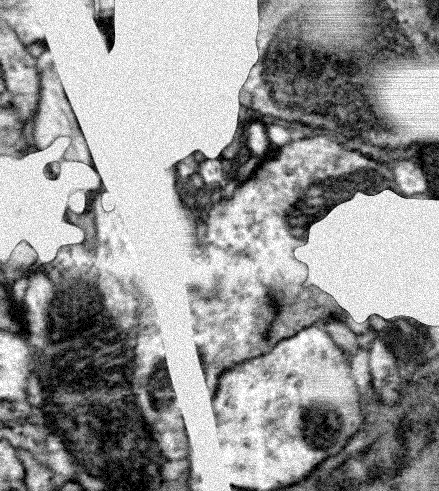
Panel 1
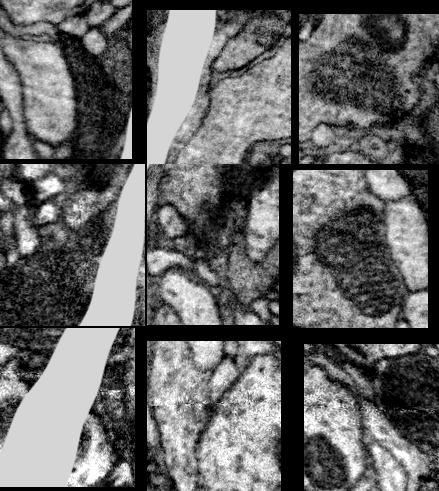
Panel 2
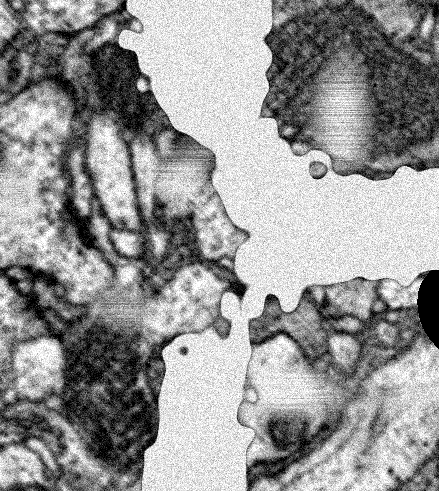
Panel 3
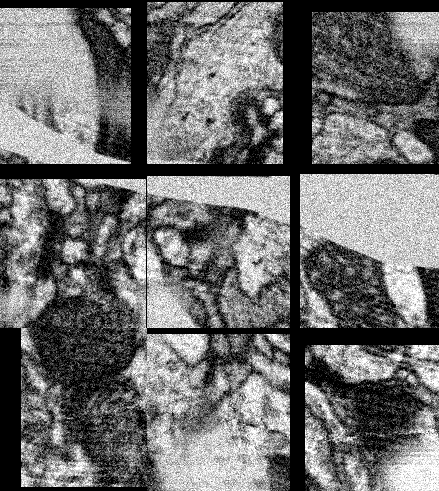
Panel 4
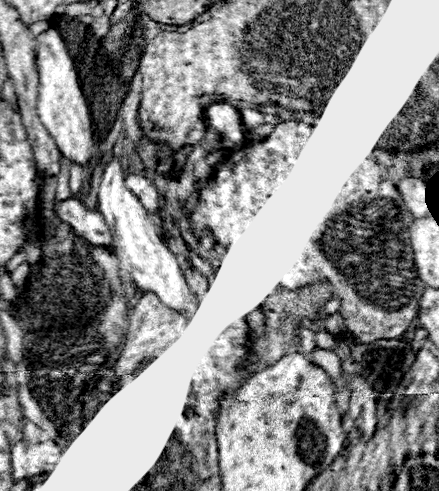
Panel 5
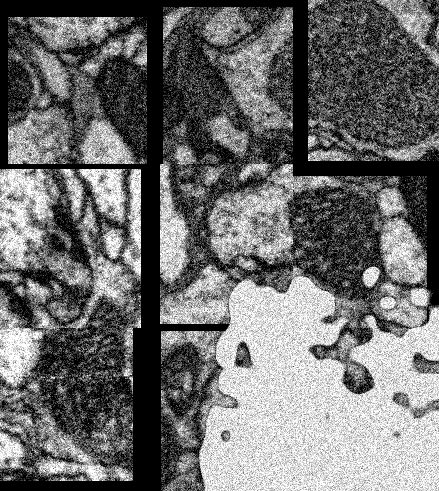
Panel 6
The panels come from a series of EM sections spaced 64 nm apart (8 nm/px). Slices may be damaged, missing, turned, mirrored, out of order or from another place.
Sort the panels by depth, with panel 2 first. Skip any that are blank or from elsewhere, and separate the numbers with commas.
2, 4, 5, 1, 6, 3

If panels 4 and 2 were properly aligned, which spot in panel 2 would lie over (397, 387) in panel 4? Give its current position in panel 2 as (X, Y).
(417, 358)

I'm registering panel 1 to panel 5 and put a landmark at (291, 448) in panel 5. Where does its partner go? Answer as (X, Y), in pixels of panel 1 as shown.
(300, 435)

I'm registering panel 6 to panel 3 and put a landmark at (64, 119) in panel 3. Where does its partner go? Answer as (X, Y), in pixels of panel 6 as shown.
(71, 135)

